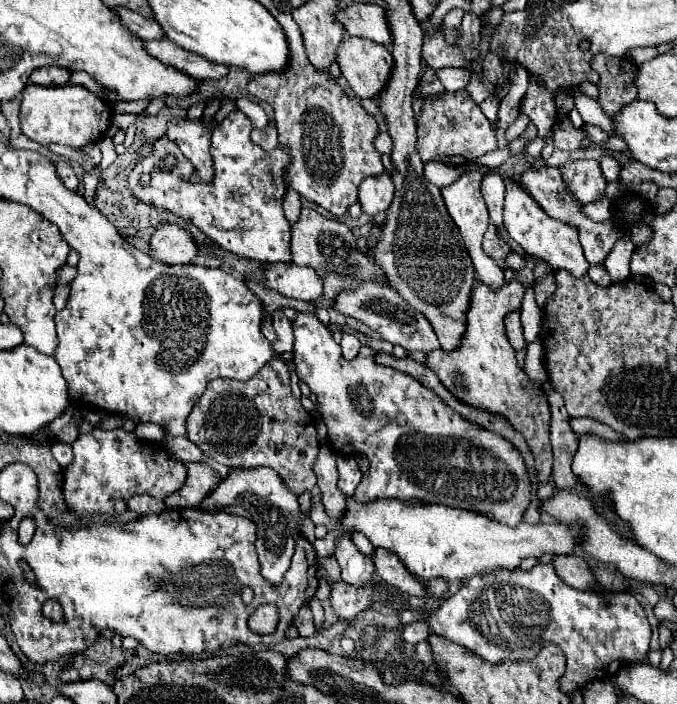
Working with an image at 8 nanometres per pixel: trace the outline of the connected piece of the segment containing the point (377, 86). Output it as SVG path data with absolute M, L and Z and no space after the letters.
M350 36L338 50L338 64L358 98L376 98L388 84L394 58L386 46Z

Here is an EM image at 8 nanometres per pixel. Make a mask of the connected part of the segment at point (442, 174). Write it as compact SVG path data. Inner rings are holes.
M426 162L424 164L424 178L428 182L432 182L434 186L444 188L444 186L452 184L458 176L468 174L468 172L474 172L474 170L484 172L484 174L490 174L492 172L492 168L486 168L486 166L482 166L482 168L478 168L478 166L456 166L454 168L454 166L446 166L442 162Z

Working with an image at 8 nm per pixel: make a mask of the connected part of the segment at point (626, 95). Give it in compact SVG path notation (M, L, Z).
M596 54L596 58L592 58L592 68L600 76L598 102L608 116L618 114L626 104L636 100L638 92L634 86L634 78L638 68L628 56L612 58Z

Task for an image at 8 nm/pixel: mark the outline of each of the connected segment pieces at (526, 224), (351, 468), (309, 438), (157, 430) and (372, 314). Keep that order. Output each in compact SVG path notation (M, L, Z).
M508 182L506 184L506 196L504 196L504 226L510 234L510 238L520 244L524 248L526 254L530 256L538 256L542 260L546 260L548 264L552 264L554 270L567 270L580 278L588 272L588 260L584 258L582 246L580 246L578 230L572 228L570 224L564 224L556 218L550 218L540 204L536 204L536 200L532 200L532 196L518 184L518 182Z
M338 456L336 464L338 464L338 488L346 496L352 496L362 478L362 472L352 456Z
M272 358L246 382L224 378L212 380L186 420L186 438L192 440L208 458L224 466L274 468L282 476L284 484L296 494L316 486L314 462L320 448L316 424L302 408L300 400L294 398L288 366L280 358Z
M140 422L136 426L136 436L140 436L140 440L144 442L162 442L164 430L154 422Z
M364 282L356 290L342 292L336 298L334 308L338 312L342 312L344 316L352 316L352 318L364 322L374 332L378 332L382 340L388 340L390 344L398 344L406 352L416 352L416 350L432 352L432 350L440 348L440 342L434 334L432 324L428 324L428 318L424 318L422 312L416 312L414 308L410 308L410 304L406 304L406 300L388 286L382 286L376 282Z

